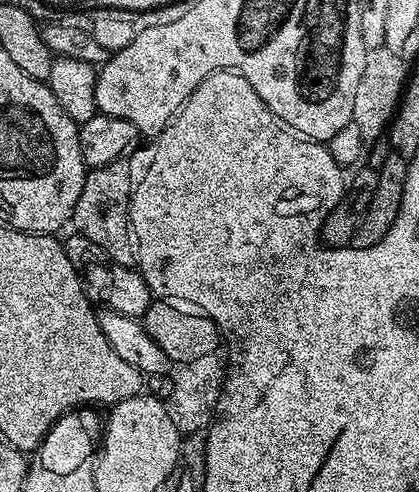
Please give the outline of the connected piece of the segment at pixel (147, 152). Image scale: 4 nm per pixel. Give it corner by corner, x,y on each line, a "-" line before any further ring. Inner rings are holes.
136,146
123,158
115,160
101,168
93,168
85,175
82,194
78,194
78,202
72,211
71,223
76,224
75,231
81,236
90,238
114,262
129,266
136,264
136,250
132,235
132,223
128,212
132,208
132,193
136,191
137,184
150,170
152,161
152,148

